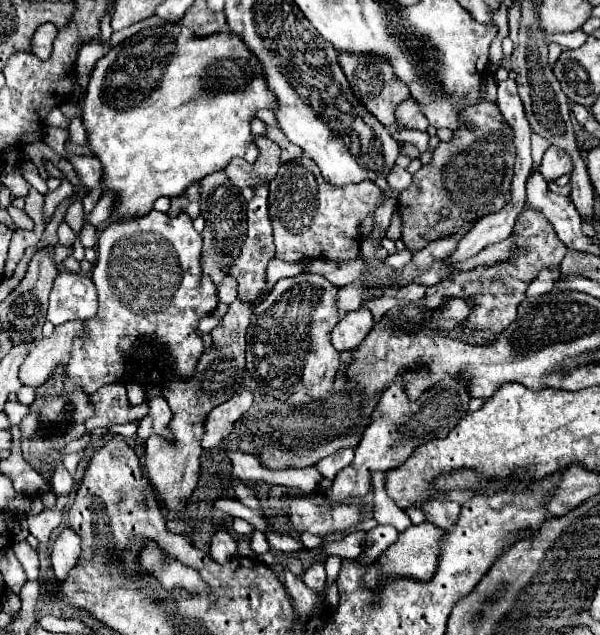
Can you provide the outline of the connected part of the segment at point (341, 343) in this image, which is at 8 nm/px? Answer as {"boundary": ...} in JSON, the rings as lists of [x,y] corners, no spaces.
{"boundary":[[[367,308],[351,312],[343,320],[339,320],[337,326],[333,328],[331,344],[339,352],[353,350],[353,348],[357,348],[365,340],[365,336],[371,332],[373,324],[375,324],[373,314]]]}

